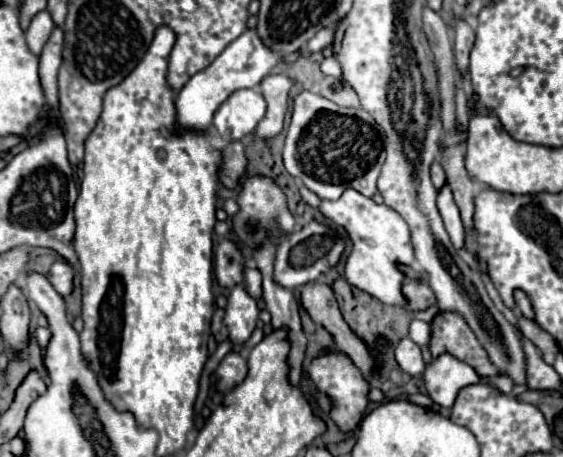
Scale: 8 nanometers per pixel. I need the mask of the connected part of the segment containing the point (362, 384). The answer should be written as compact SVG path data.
M341 350L325 352L325 354L311 360L309 378L319 392L323 392L331 398L333 408L329 412L329 418L337 424L337 428L341 432L353 432L369 406L369 382L365 380L361 370L353 364L353 360Z

